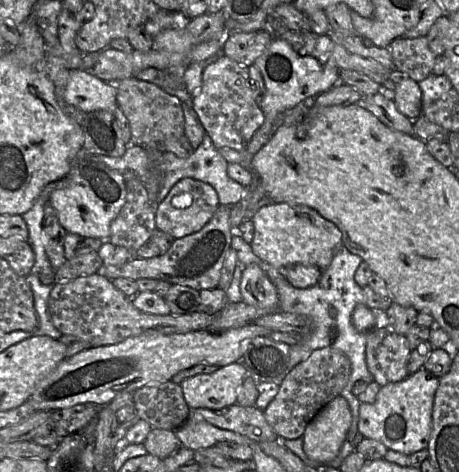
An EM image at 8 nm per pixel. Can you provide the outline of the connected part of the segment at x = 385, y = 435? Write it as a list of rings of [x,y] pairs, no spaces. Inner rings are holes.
[[[424,368],[405,379],[380,387],[374,402],[360,402],[358,430],[388,449],[410,455],[427,449],[432,432],[432,412],[439,379]]]

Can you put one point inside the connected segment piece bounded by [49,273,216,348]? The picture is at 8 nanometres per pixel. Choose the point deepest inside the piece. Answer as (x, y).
(90, 307)

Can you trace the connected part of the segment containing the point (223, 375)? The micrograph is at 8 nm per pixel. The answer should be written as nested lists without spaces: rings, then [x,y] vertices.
[[[240,362],[219,367],[211,374],[200,374],[184,379],[180,386],[191,410],[222,409],[236,404],[239,389],[248,375]]]

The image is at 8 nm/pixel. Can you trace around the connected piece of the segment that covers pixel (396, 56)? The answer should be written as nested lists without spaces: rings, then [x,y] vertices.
[[[426,37],[395,39],[388,50],[395,70],[405,73],[415,82],[432,74],[436,57],[429,49]]]

